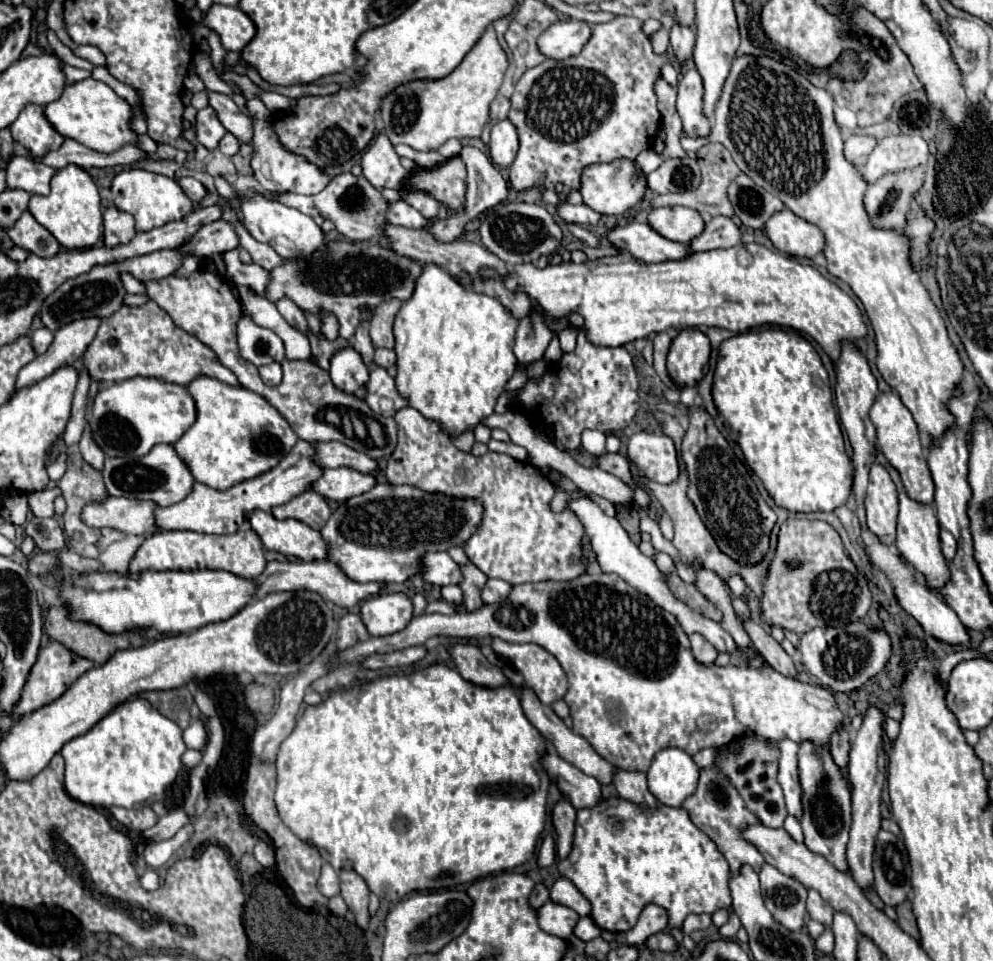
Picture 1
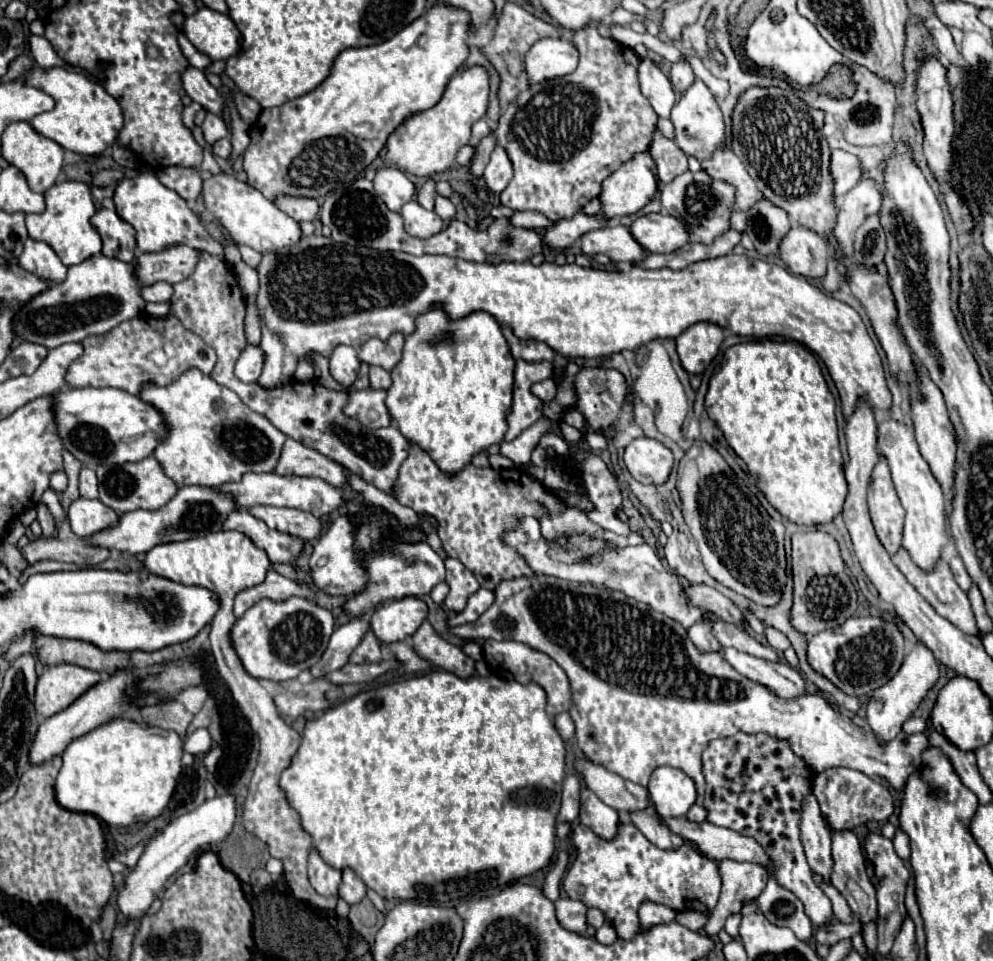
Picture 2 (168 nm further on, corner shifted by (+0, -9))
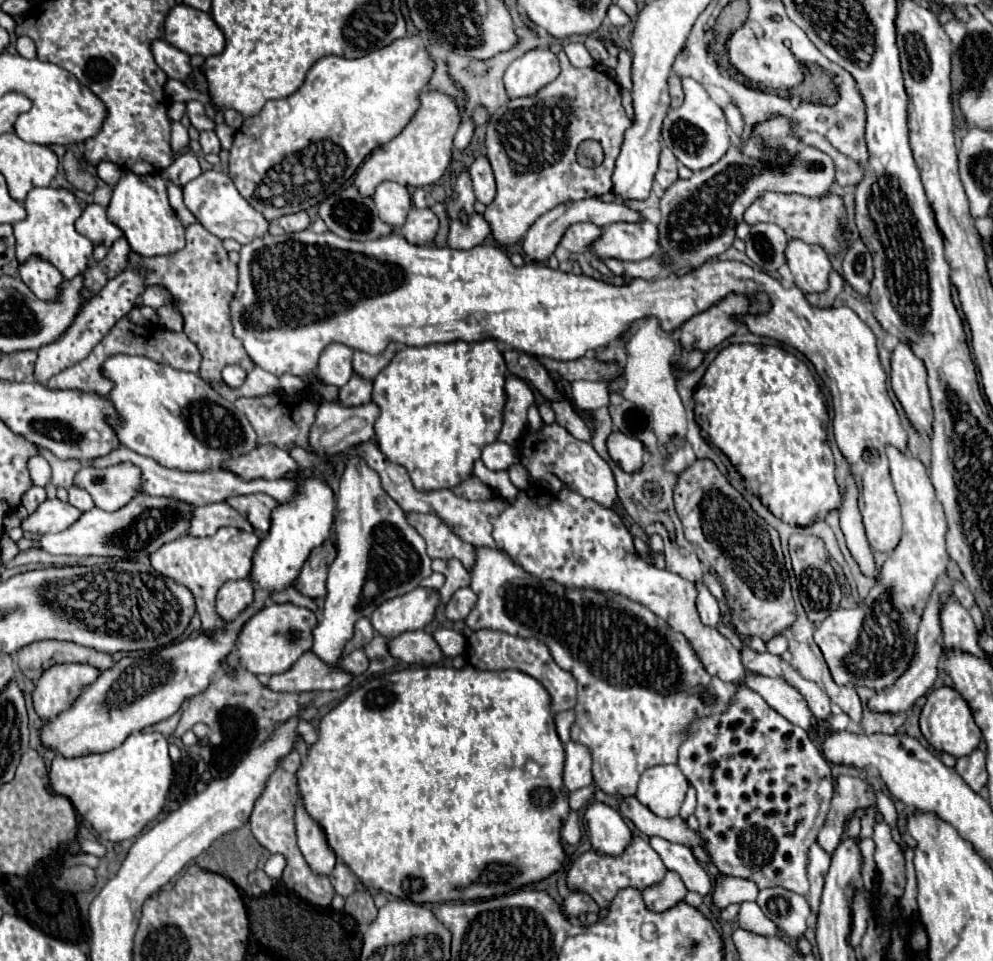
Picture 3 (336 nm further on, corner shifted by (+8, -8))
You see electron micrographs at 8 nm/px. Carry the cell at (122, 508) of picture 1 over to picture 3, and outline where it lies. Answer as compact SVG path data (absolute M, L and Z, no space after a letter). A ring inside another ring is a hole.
M58 498L42 502L34 514L28 514L22 520L22 530L24 532L34 532L34 534L46 534L46 532L62 532L68 526L72 526L80 516L80 510L70 506L68 502L62 502Z

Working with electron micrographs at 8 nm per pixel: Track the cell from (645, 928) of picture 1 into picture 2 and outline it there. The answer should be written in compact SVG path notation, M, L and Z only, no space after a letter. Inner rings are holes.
M642 903L638 909L638 917L640 917L640 929L648 931L654 925L662 925L662 923L672 923L676 917L676 911L658 905L658 903Z

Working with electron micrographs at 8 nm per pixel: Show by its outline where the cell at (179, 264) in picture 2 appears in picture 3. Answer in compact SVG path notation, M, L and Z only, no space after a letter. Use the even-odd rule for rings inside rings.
M124 270L122 274L118 274L116 278L112 278L92 300L88 300L76 314L76 318L72 320L70 328L52 344L46 344L38 350L38 360L34 366L34 380L40 384L46 384L54 374L60 374L62 370L78 364L80 360L86 358L86 354L90 354L90 350L110 332L110 328L124 316L128 316L128 312L136 306L138 298L144 292L144 272L136 272L136 270Z

